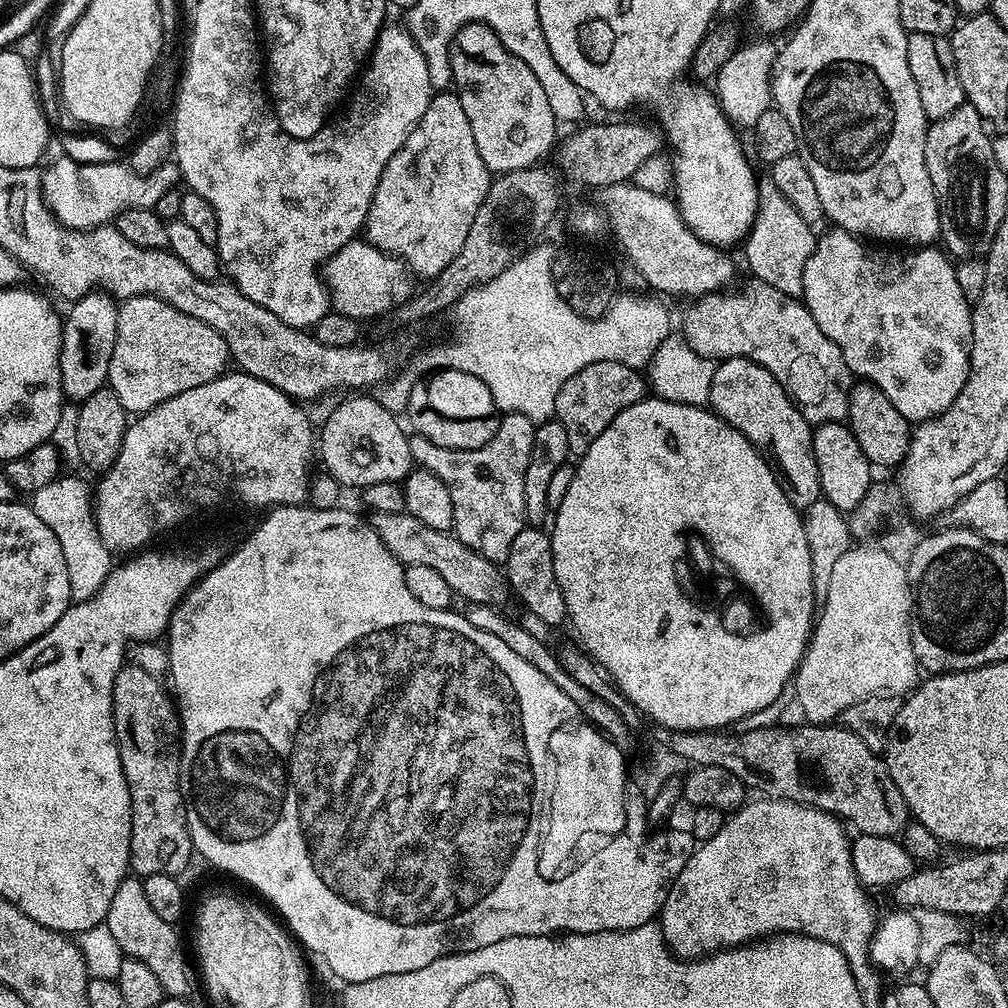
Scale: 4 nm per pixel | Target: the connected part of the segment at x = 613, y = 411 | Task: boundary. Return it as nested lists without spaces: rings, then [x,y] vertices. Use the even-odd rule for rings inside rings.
[[[594,362],[578,374],[574,374],[558,390],[555,419],[566,430],[566,446],[573,457],[586,454],[590,442],[602,434],[614,422],[614,418],[622,410],[634,406],[645,399],[646,380],[637,369],[626,366],[622,362]]]

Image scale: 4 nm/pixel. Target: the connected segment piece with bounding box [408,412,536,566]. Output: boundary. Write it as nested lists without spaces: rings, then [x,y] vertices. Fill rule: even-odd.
[[[507,413],[501,419],[496,437],[474,450],[454,450],[438,446],[426,437],[408,437],[410,454],[419,467],[432,472],[450,490],[454,502],[452,532],[470,550],[490,562],[507,565],[514,538],[526,527],[526,466],[532,461],[536,424],[526,414]]]

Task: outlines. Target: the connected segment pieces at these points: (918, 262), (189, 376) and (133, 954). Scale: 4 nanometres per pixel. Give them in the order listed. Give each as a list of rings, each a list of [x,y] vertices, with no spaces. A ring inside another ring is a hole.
[[[832,226],[829,232],[820,232],[814,250],[804,267],[802,274],[802,286],[804,295],[802,302],[810,310],[814,322],[818,322],[818,330],[830,338],[842,350],[842,358],[846,358],[846,366],[852,372],[853,377],[861,381],[873,384],[890,402],[894,402],[894,410],[902,414],[909,422],[932,420],[945,412],[958,398],[962,386],[966,386],[966,378],[972,369],[972,308],[966,302],[962,289],[958,286],[958,274],[956,264],[950,259],[947,251],[936,246],[920,246],[915,250],[904,250],[908,252],[887,252],[887,247],[872,246],[867,248],[865,241],[858,236],[851,236],[846,230]]]
[[[131,296],[119,305],[119,309],[118,330],[114,354],[110,358],[107,387],[112,388],[114,394],[118,394],[118,402],[122,402],[125,412],[149,412],[154,405],[166,402],[186,390],[194,390],[194,386],[217,380],[229,367],[228,347],[222,334],[206,326],[206,322],[198,322],[198,318],[182,314],[182,310],[178,310],[167,301],[159,300],[156,296]]]
[[[135,874],[124,877],[114,894],[114,899],[110,902],[106,923],[110,934],[114,934],[118,946],[122,946],[125,957],[129,960],[146,962],[146,966],[154,970],[158,982],[162,982],[169,997],[188,998],[193,995],[192,972],[188,969],[188,960],[184,957],[184,948],[180,945],[177,929],[170,922],[163,920],[150,906],[141,877]]]

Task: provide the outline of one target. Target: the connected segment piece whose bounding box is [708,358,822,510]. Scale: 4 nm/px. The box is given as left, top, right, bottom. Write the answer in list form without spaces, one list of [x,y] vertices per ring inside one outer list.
[[[746,358],[719,361],[714,382],[710,382],[708,404],[711,411],[734,426],[734,430],[741,432],[775,465],[795,508],[805,510],[815,500],[821,499],[818,462],[814,458],[812,445],[813,425],[793,404],[787,390],[780,385],[778,378],[774,378],[774,374],[770,374],[770,370]]]

